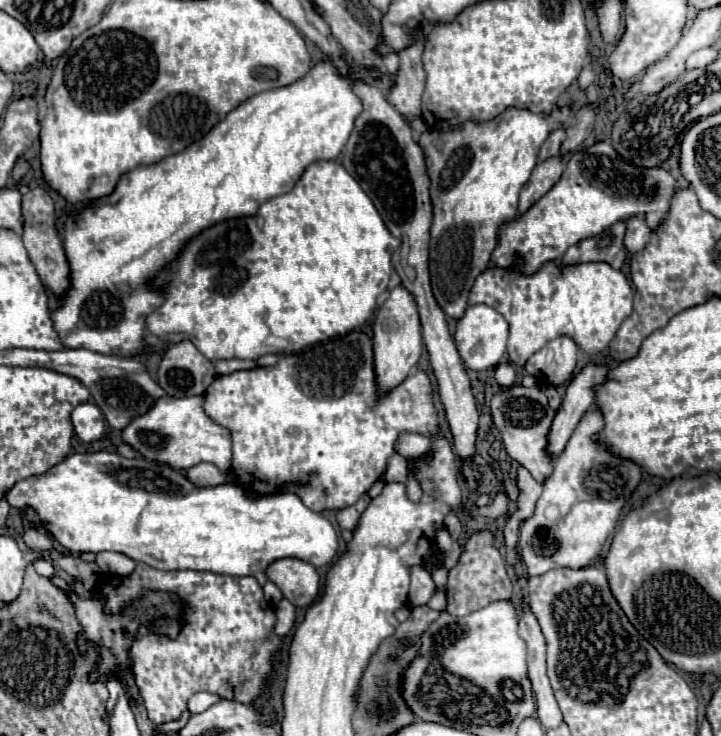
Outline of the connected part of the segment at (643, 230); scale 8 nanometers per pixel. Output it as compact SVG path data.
M638 214L634 218L628 218L626 224L628 224L628 228L626 228L624 246L628 248L628 252L642 250L652 234L652 230L646 226L646 218L642 218L642 214Z

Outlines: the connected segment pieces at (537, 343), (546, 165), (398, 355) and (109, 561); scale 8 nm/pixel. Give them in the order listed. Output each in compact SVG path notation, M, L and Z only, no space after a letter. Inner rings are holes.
M546 262L534 274L524 274L518 268L488 266L470 288L468 304L494 306L506 318L510 324L510 362L524 366L536 350L562 334L574 338L588 354L608 348L622 320L632 314L632 296L626 274L606 262L584 262L582 266Z
M560 156L538 162L530 174L528 184L520 192L520 212L526 212L536 200L540 200L562 176L564 162Z
M400 284L390 290L382 308L376 314L374 322L374 364L376 364L376 382L380 392L388 392L396 388L416 366L424 342L422 342L422 326L418 318L418 308L414 296Z
M98 552L96 562L104 572L110 572L116 576L132 574L134 566L136 566L136 560L132 560L126 554L120 554L120 552Z

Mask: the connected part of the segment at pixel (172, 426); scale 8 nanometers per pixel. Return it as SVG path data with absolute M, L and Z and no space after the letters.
M204 396L198 398L160 398L154 408L134 418L124 430L122 438L134 450L138 450L144 458L168 464L174 470L188 470L200 462L216 464L222 472L226 472L232 464L232 442L230 430L218 426L206 412L204 412Z

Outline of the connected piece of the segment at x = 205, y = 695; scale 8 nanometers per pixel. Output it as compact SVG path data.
M198 692L198 694L194 694L194 696L190 698L188 710L190 710L190 714L198 714L198 712L206 710L208 706L212 706L214 702L218 702L218 700L220 700L220 698L214 696L214 694L210 694L210 692Z

